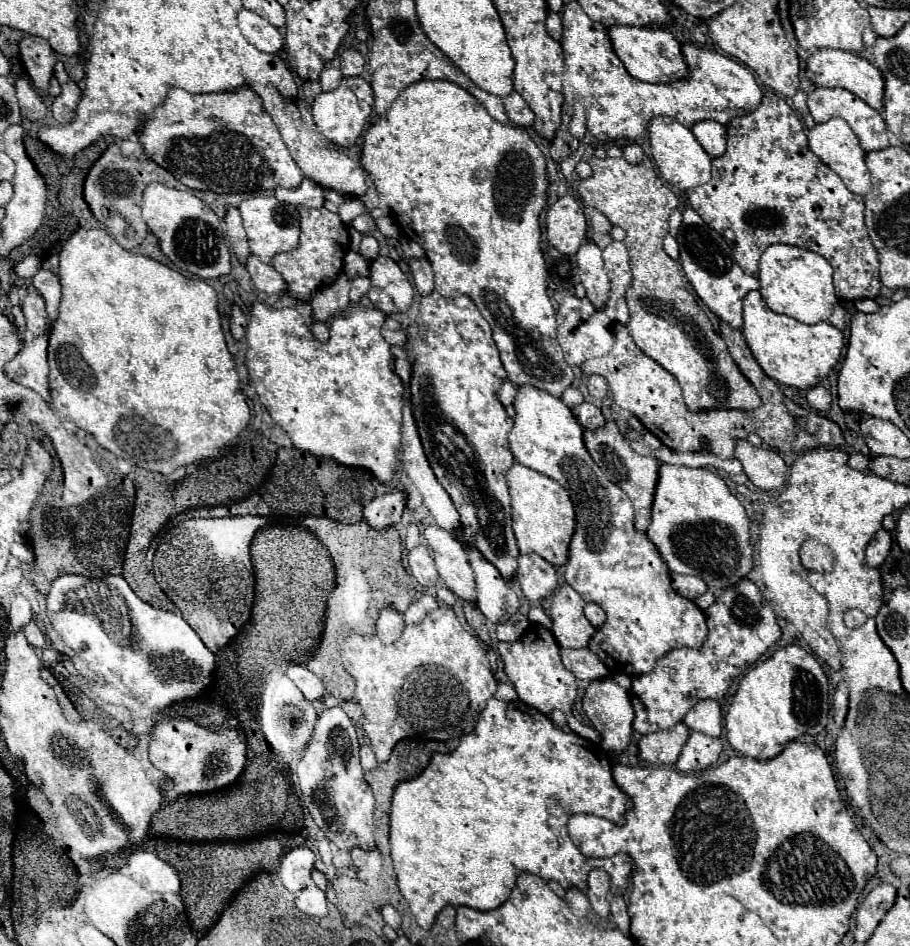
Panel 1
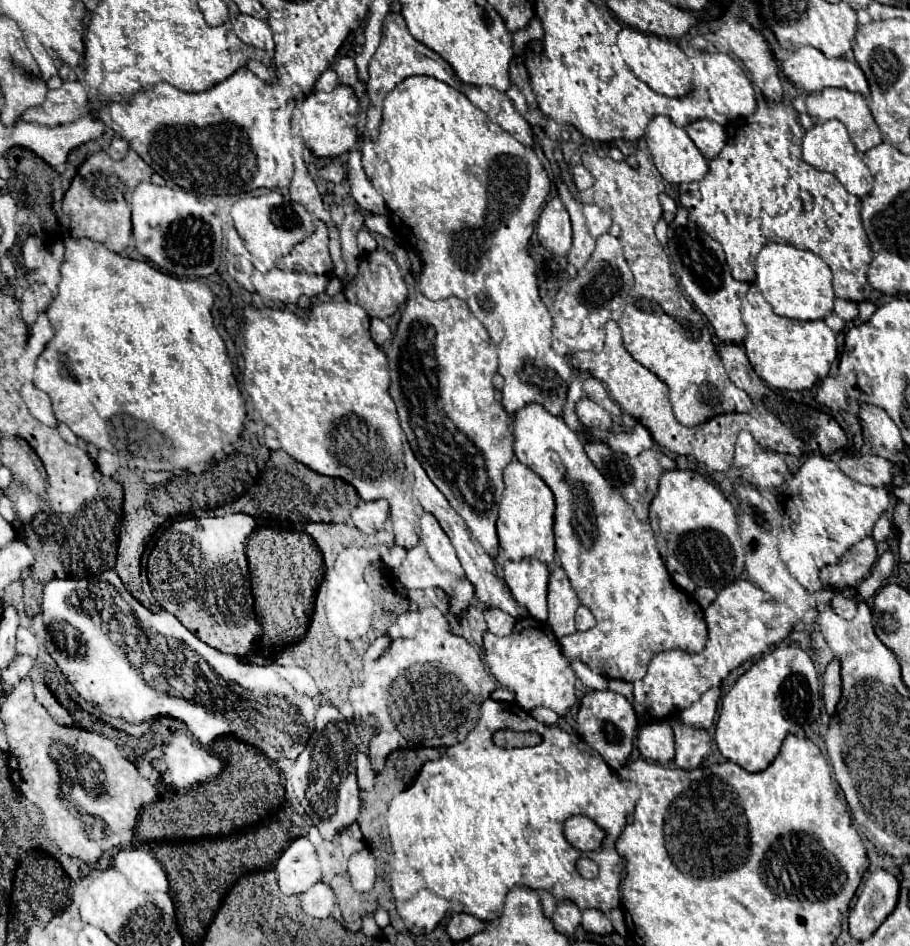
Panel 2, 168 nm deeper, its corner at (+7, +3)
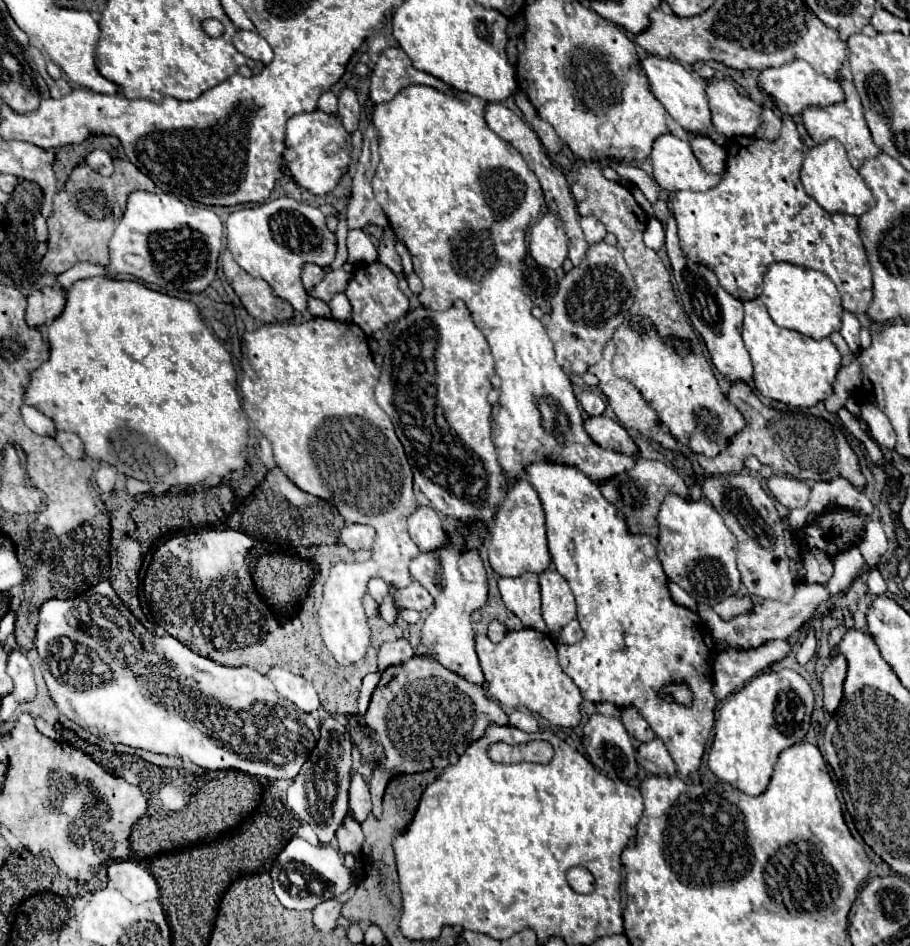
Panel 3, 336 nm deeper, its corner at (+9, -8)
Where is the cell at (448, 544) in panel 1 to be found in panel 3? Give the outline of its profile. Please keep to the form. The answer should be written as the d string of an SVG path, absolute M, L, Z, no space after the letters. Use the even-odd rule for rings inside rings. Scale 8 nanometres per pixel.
M420 506L410 518L408 518L408 530L412 540L422 552L434 552L438 548L444 548L446 532L442 528L442 522L438 514L426 506Z

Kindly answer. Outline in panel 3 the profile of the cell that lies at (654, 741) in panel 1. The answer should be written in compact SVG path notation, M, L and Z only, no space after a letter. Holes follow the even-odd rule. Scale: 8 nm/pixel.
M654 738L650 742L640 744L638 748L638 764L656 776L674 776L676 766L670 758L664 742L660 738Z

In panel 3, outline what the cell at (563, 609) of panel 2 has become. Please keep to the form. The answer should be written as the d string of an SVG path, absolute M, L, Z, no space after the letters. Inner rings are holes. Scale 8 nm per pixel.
M544 570L540 574L542 588L542 616L548 624L548 634L558 638L564 624L576 618L576 600L568 582L556 570Z

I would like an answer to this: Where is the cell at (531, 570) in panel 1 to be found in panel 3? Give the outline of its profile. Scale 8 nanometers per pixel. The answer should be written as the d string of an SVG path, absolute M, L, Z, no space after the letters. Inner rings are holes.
M524 572L518 578L498 578L498 588L506 608L514 612L526 628L548 634L548 628L540 612L538 574Z

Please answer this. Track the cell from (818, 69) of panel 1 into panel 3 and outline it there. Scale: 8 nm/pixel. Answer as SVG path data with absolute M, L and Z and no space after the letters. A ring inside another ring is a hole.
M794 60L790 64L778 66L778 68L766 68L760 74L760 86L762 90L772 96L774 104L782 114L794 116L800 114L806 106L830 106L840 100L846 100L846 94L836 78L828 78L824 74L818 74L808 62Z

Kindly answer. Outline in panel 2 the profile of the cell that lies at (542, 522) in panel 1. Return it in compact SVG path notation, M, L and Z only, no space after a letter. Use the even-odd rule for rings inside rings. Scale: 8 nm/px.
M512 461L504 469L504 495L498 509L498 541L500 551L510 561L520 561L524 557L538 559L542 563L554 561L554 535L552 535L552 523L554 523L554 495L548 489L548 485L526 465L520 461Z

